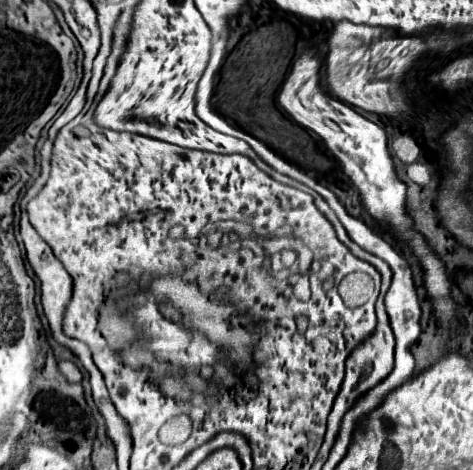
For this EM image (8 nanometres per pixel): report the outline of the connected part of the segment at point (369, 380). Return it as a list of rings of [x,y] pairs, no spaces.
[[[352,249],[352,253],[354,253],[356,257],[368,261],[368,263],[372,263],[372,265],[380,271],[380,275],[382,275],[382,291],[380,291],[380,297],[378,297],[378,301],[376,301],[378,325],[376,325],[374,333],[368,335],[362,343],[358,343],[358,345],[354,347],[354,351],[348,355],[348,359],[346,359],[346,377],[344,377],[344,381],[342,381],[342,387],[340,387],[340,393],[338,393],[338,397],[336,397],[336,401],[334,401],[334,407],[332,407],[330,415],[328,415],[328,431],[326,431],[326,435],[336,435],[336,433],[338,433],[340,419],[342,419],[342,415],[346,413],[346,409],[350,409],[350,405],[352,405],[366,389],[370,389],[370,387],[374,387],[378,381],[382,381],[382,377],[386,377],[386,375],[390,373],[392,365],[394,365],[394,333],[392,333],[392,327],[390,327],[390,321],[388,321],[388,313],[386,313],[386,307],[384,307],[384,295],[386,295],[386,291],[388,291],[388,287],[390,287],[392,271],[390,271],[390,267],[388,267],[382,259],[378,259],[378,257],[372,255],[372,253],[366,253],[364,249],[356,249],[356,251]]]

